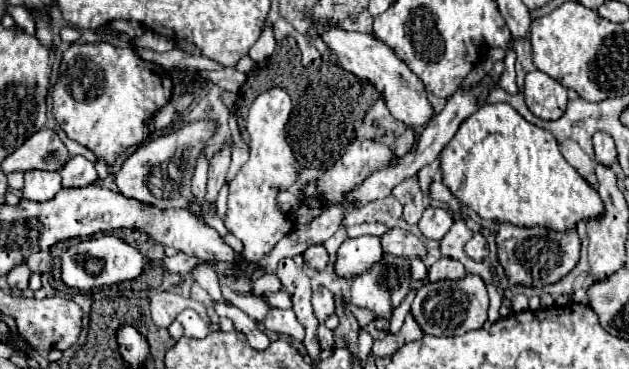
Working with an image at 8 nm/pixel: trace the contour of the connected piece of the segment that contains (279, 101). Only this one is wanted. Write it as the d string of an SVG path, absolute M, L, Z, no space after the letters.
M283 88L261 92L249 108L247 132L251 136L251 156L229 184L229 208L225 216L225 226L243 242L243 258L247 260L261 260L267 256L293 228L293 222L275 206L279 190L291 186L297 178L297 172L301 170L285 140L285 124L289 120L291 108L291 98Z

